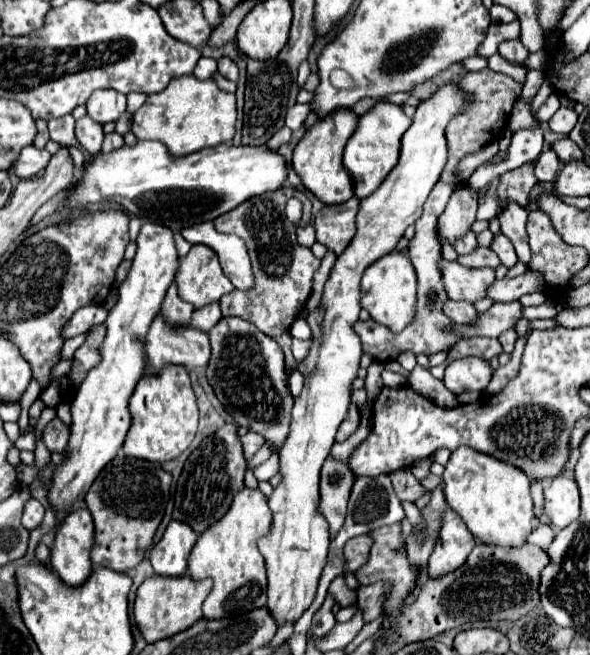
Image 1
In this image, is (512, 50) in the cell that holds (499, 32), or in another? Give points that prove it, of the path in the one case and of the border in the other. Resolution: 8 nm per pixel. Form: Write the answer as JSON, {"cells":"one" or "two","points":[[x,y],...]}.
{"cells":"two","points":[[499,52],[499,45],[501,45],[503,42],[506,42],[507,40],[519,39]]}

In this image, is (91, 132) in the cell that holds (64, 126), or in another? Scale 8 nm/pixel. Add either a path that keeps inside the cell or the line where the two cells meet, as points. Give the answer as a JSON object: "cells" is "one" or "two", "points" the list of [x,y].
{"cells":"two","points":[[76,120],[75,137],[77,138],[77,141],[80,143],[81,147],[87,149],[87,151],[91,153],[92,156]]}

